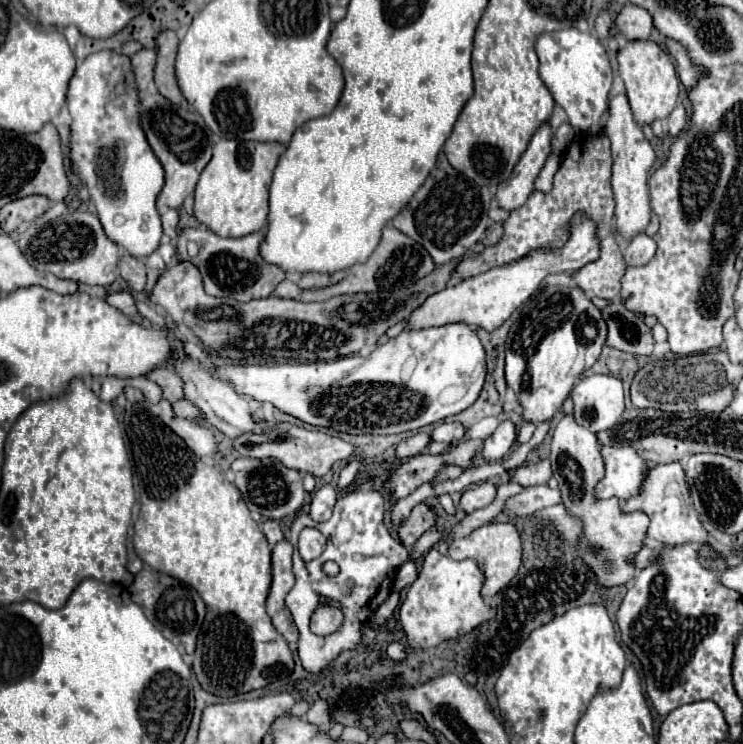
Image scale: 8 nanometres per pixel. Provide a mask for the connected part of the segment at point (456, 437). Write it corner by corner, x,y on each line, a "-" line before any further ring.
441,423
431,433
431,439
433,441
443,441
443,443
457,443
463,437
465,437
463,423

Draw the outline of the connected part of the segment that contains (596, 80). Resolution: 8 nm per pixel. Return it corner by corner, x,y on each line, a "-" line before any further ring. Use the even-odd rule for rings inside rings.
563,29
539,35
535,49
541,63
539,75
551,91
555,103
565,109
569,123
579,133
599,133
603,129
601,117
609,111
609,93
613,85
613,67
605,47
591,33

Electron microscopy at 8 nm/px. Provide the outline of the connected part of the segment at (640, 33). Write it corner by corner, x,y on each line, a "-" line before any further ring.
625,5
617,17
617,27
625,39
649,39
653,31
653,17
639,5

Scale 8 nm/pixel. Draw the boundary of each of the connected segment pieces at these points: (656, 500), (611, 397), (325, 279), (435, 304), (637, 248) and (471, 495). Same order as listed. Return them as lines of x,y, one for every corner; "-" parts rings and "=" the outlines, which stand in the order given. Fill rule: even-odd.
667,463
667,465
655,465
649,467
641,491
623,501
621,503
623,511
635,511
641,509
649,515
651,523
649,523
649,531
647,537
655,539
657,543
671,543
671,545
679,545
679,543
689,543
689,541
697,541
697,543
705,543
707,531
703,529
703,525
699,523
697,511
693,507
693,503
689,501
689,487
685,483
685,473
681,463
=
613,375
583,377
571,391
571,417
581,427
597,433
611,429
625,411
623,381
=
303,273
299,279
299,287
327,287
331,283
329,273
=
577,215
573,219
573,229
571,237
565,243
565,247
543,253
543,251
531,251
523,259
511,261
507,265
489,269
477,277
463,279
461,283
453,287
445,287
443,291
437,291
425,299
423,305
419,305
407,319
409,329
423,329
423,327
433,327
433,325
447,325
455,321
463,321
467,325
483,327
487,331
493,331
503,325
505,319
523,303
527,301
543,283
543,279
551,273
565,273
571,275
571,271
577,271
583,267
583,263
595,261
599,257
599,243
595,239
595,225
589,219
583,219
=
639,233
639,235
635,235
635,237
627,243
627,247
625,247
625,251
623,251
623,257
625,257
627,265
637,267
637,265
647,263
647,261
655,255
655,251
657,251
655,241
653,241
649,235
=
481,483
481,485
477,485
473,489
467,489
463,493
463,497
459,501
459,507
465,513
471,513
475,509
483,509
483,507
487,507
493,501
495,493
497,493
497,487
493,483

